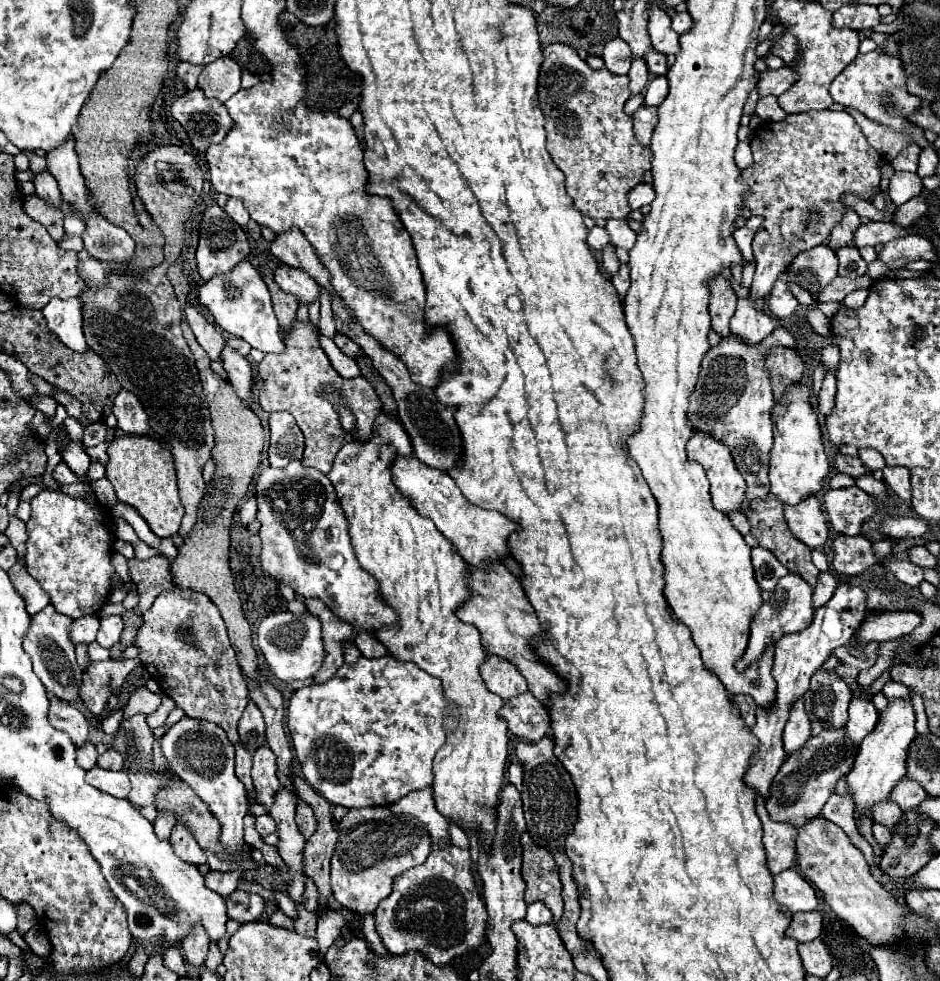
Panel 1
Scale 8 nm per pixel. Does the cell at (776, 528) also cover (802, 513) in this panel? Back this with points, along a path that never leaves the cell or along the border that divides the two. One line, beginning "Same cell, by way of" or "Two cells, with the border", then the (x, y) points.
Two cells, with the border (785, 505), (785, 520), (792, 535), (808, 545), (811, 550)

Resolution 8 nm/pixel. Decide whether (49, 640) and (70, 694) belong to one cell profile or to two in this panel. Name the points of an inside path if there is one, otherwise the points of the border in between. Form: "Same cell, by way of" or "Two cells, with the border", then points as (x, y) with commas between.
Same cell, by way of (71, 689)

